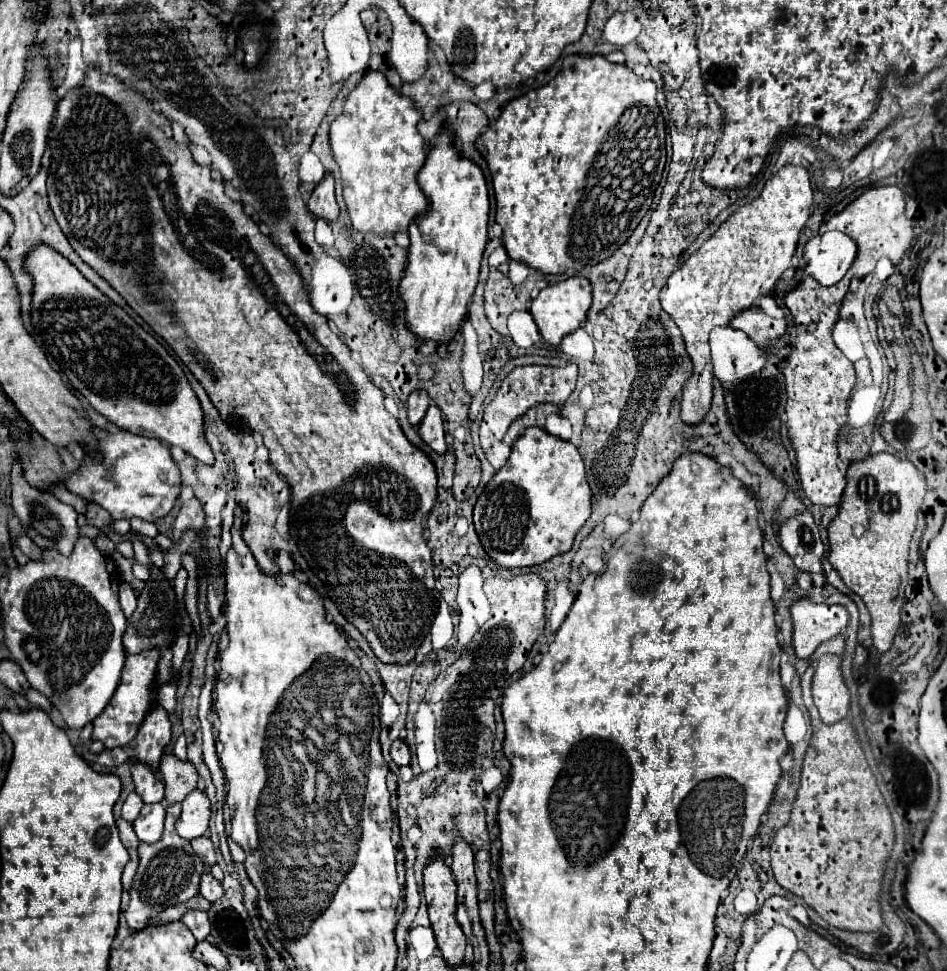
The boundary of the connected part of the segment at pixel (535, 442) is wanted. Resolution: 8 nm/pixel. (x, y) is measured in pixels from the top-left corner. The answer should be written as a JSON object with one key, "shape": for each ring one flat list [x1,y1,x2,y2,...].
{"shape":[[527,428,527,432,513,444,511,456,505,466,489,480,479,496,473,522,485,552,503,568,523,568,543,564,549,558,569,552,575,534,591,514,591,490,585,478,585,464,579,450,557,436,547,434,543,428]]}

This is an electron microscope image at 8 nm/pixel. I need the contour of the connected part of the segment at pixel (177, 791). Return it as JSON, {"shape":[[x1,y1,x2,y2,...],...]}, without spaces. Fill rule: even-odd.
{"shape":[[163,754,159,774,165,784,165,804,181,802,197,788,197,772,189,760,179,760,175,754]]}

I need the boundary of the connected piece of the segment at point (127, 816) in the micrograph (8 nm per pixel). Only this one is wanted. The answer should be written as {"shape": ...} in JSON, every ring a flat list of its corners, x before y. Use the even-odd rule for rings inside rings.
{"shape":[[131,792,131,794,127,796,123,808,121,808,121,818,127,820,127,822,133,822,133,820,139,816,141,808,143,808,143,800,139,798,137,792]]}

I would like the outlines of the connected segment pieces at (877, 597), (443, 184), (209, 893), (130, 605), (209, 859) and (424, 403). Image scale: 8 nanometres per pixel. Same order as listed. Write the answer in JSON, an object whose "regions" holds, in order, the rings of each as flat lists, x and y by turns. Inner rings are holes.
{"regions":[[[875,454,847,468,847,486,837,518,829,524,829,562,855,594,863,598,871,612,873,646,885,654,901,626,905,598,909,542,915,530,917,512,927,494,923,474,909,462,893,454]],[[441,128,433,142,429,142,423,170,417,172,417,182,429,206,423,216,409,225,409,262,399,292,407,304,407,324,411,332,419,338,447,342,447,330,459,330,459,322,467,316,467,304,477,286,487,244,489,192,481,168,455,152,447,128]],[[205,872,201,876,201,896,207,898,209,902,215,902,215,900,219,900,223,896,221,882,217,878,213,878,213,874,209,874,209,872]],[[123,582,123,584,119,586,119,600,121,600,121,608,123,608,125,618,131,618,131,614,133,614,135,608,137,608,137,596,135,596,133,588,131,588,127,582]],[[205,834,205,836,199,836,191,842,195,854,207,864,207,866,213,866,215,864,215,846,211,842,211,838]],[[415,390,415,392,409,396,409,400,407,400,407,414,409,414,409,422,411,422,413,426,417,426,417,424,423,420,429,404,431,404,431,398,429,398,427,392,423,392,423,390]]]}

